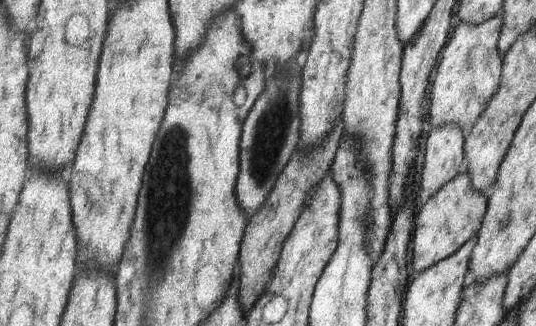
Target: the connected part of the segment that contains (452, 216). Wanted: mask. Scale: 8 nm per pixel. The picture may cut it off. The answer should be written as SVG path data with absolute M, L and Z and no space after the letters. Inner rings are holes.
M461 168L460 172L456 174L454 179L449 179L446 185L442 185L434 195L431 195L429 199L424 203L416 217L413 218L413 227L411 233L412 238L412 269L414 271L424 271L431 265L442 261L445 257L452 255L461 245L464 245L466 241L472 239L474 235L477 235L478 228L481 226L484 212L486 209L486 194L480 195L478 191L472 189L470 185L470 179L464 168Z

